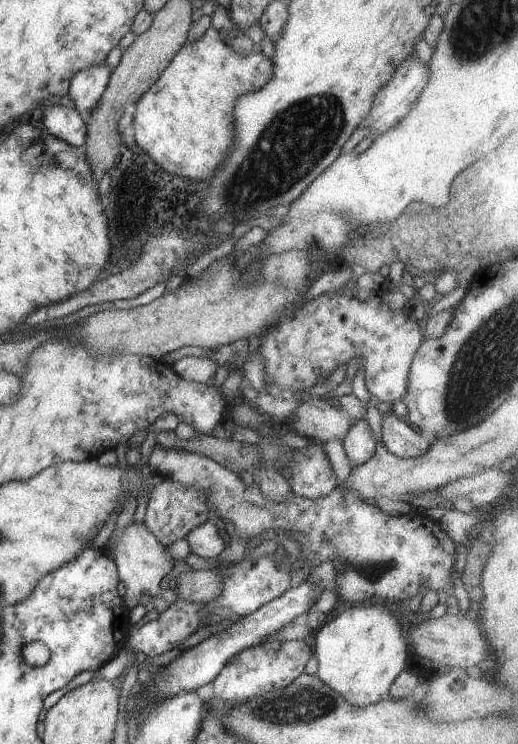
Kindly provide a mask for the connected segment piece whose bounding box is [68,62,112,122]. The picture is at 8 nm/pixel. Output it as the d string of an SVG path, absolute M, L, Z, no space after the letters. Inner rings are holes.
M102 62L98 66L84 68L72 76L68 96L74 104L73 108L85 122L88 121L90 110L98 104L98 98L106 89L111 72L112 69L106 62Z

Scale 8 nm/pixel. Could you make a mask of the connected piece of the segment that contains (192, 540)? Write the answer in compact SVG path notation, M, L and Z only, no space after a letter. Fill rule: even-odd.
M204 523L192 530L186 536L186 540L190 545L191 553L204 559L218 560L220 555L224 557L228 552L228 542L217 526Z

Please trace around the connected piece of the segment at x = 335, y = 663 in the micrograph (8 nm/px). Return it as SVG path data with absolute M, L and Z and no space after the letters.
M354 602L352 607L346 607L332 622L325 623L314 636L313 656L318 659L316 677L332 691L340 694L348 704L366 708L368 704L376 704L384 698L389 698L389 691L394 680L406 669L408 662L409 641L402 634L398 619L382 602L361 604Z

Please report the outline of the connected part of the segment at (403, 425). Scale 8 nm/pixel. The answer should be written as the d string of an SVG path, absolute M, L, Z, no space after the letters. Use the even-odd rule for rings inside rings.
M393 412L382 414L381 438L388 452L406 459L419 458L434 443Z

